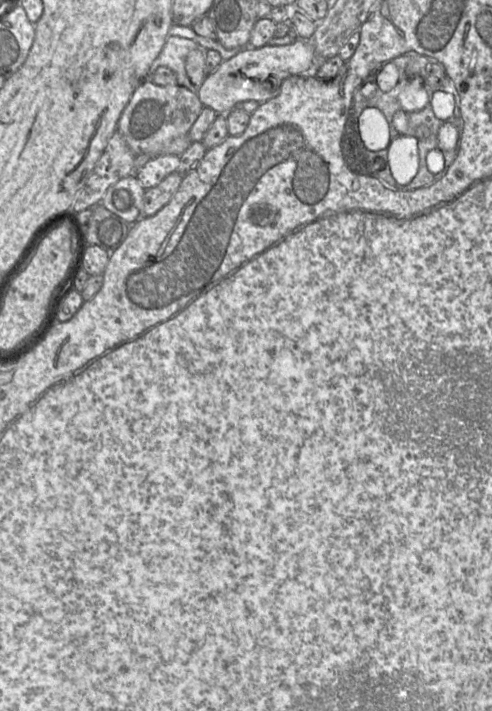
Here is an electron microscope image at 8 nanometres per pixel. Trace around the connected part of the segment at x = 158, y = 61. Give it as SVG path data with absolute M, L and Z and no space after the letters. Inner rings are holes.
M168 36L159 56L153 61L148 70L149 78L158 67L165 66L176 74L177 85L197 93L198 87L190 81L185 64L188 53L198 48L201 47L193 40L180 36Z

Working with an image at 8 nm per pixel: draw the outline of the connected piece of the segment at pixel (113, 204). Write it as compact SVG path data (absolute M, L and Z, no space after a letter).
M135 174L120 179L110 186L101 204L129 224L141 217L142 202L146 189Z

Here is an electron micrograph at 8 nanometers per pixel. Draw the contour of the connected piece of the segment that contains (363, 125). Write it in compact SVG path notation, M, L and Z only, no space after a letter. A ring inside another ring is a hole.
M366 108L358 119L358 130L368 150L379 151L390 145L390 127L378 108Z

